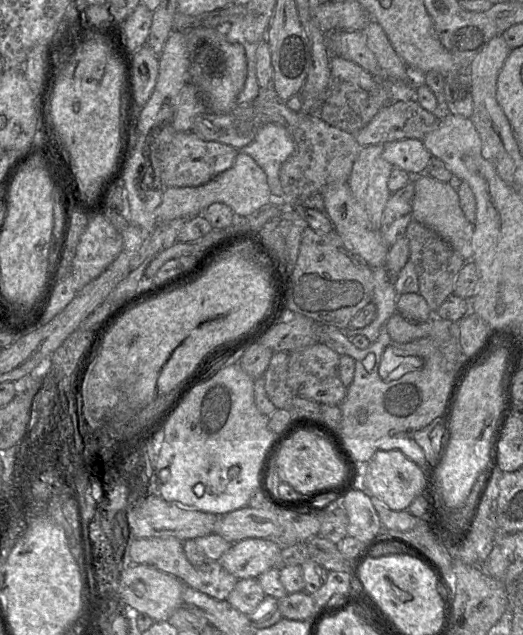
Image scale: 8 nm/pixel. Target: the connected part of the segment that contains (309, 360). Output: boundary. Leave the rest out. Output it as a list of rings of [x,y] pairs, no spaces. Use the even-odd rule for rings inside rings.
[[[316,343],[301,351],[288,354],[290,354],[290,359],[287,385],[294,396],[311,399],[319,404],[340,406],[347,395],[347,387],[344,386],[338,375],[340,355],[322,343]]]

